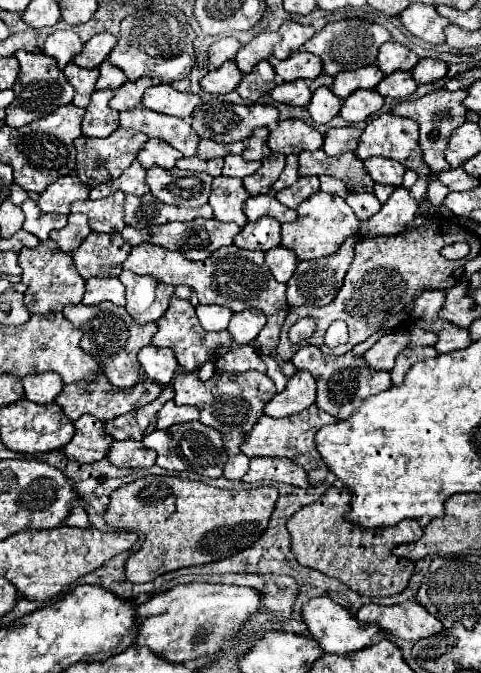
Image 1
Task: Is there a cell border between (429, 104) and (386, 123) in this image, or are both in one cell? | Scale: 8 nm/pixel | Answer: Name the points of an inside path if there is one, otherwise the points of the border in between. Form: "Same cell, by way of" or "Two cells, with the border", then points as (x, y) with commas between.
Two cells, with the border (391, 112), (400, 117), (413, 119), (419, 125), (419, 142), (423, 158), (431, 172)

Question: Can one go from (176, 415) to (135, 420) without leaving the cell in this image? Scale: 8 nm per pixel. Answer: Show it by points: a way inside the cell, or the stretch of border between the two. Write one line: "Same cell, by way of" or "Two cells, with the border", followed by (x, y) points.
Two cells, with the border (157, 430), (158, 411), (162, 409), (166, 401), (174, 400)

